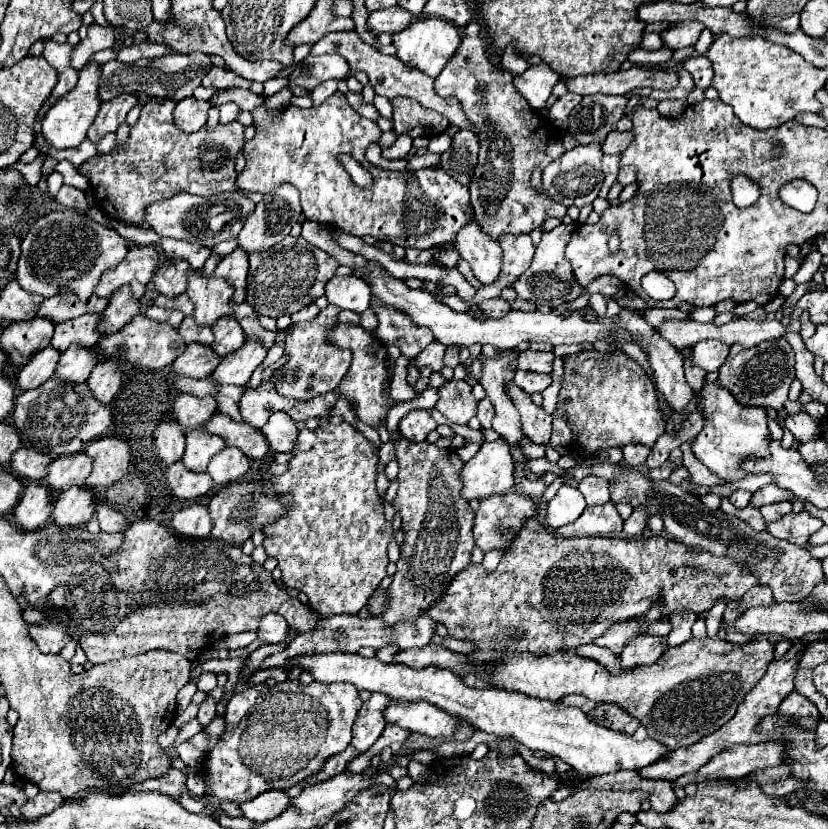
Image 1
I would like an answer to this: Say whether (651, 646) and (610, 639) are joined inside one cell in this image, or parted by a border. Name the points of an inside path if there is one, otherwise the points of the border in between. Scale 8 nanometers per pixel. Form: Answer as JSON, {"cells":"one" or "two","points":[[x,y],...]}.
{"cells":"two","points":[[620,655],[623,652],[625,645],[631,639],[633,639],[634,636],[640,635],[641,633],[646,634]]}

